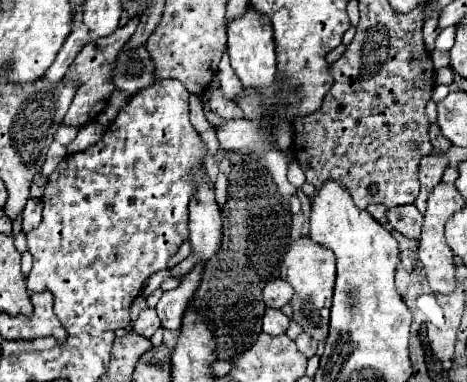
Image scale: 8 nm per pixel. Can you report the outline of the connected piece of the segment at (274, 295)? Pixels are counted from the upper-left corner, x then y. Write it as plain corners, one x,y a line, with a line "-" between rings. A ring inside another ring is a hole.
280,278
268,282
262,290
264,304
272,306
272,308
282,308
284,304
288,304
290,298
292,298
292,286

